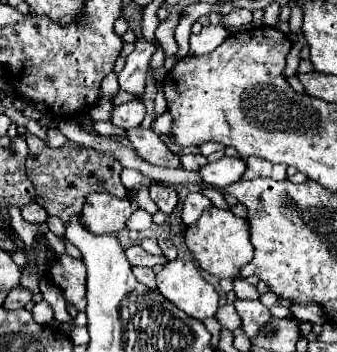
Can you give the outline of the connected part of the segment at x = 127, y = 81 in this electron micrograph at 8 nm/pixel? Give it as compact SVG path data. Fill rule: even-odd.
M145 39L135 43L135 51L127 57L127 63L121 73L117 73L117 81L121 91L127 91L135 97L141 97L143 87L145 87L145 77L149 69L151 55L155 53L155 45L147 43Z

